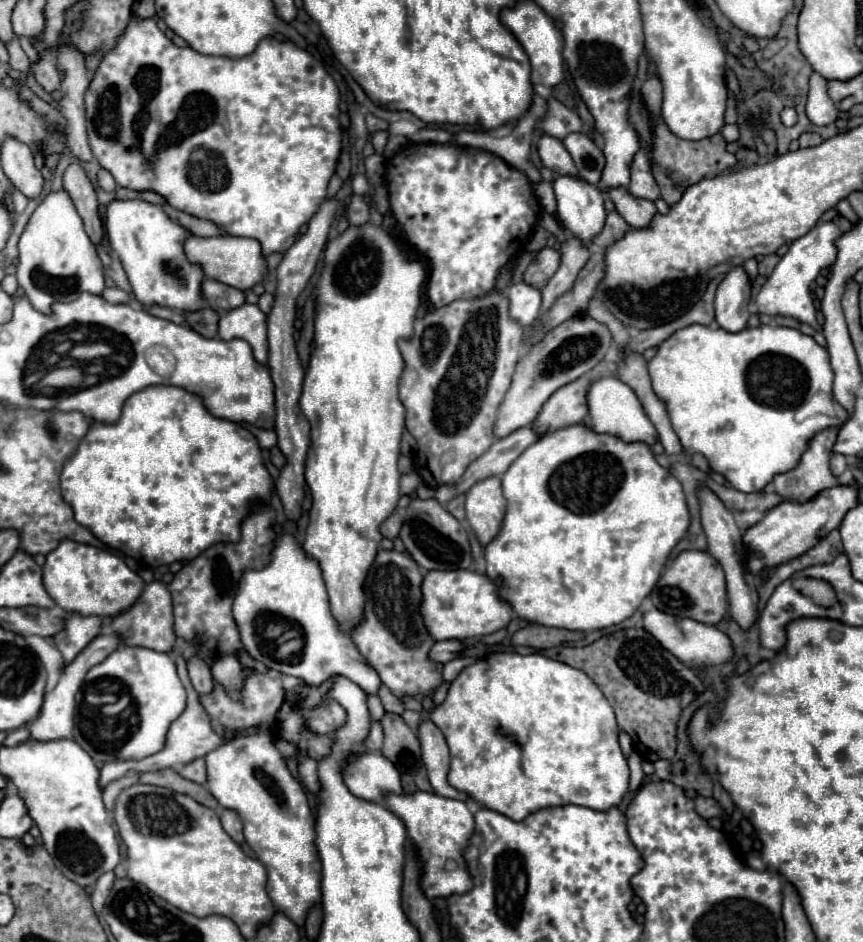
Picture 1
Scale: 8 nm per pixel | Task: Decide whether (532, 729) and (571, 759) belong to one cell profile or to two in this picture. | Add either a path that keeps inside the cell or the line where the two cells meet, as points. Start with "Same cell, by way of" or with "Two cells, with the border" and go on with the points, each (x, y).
Same cell, by way of (540, 755)

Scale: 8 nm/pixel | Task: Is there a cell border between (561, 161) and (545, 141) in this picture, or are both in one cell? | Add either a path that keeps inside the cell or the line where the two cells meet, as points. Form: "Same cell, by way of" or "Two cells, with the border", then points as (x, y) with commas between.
Same cell, by way of (559, 162)

